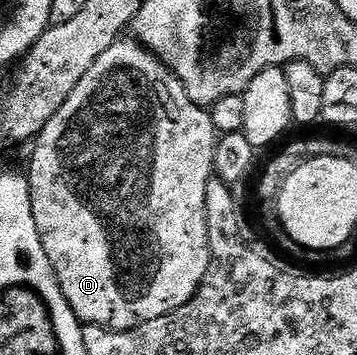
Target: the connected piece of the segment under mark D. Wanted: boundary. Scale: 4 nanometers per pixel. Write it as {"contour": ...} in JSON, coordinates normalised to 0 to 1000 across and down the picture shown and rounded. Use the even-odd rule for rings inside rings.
{"contour":[[[339,107],[325,124],[305,130],[305,141],[294,141],[294,152],[283,152],[283,163],[272,163],[272,175],[249,186],[249,208],[238,208],[227,231],[216,231],[216,254],[204,254],[204,265],[182,276],[182,299],[171,299],[171,310],[160,310],[160,321],[137,332],[126,366],[115,366],[98,386],[98,420],[87,428],[87,485],[73,487],[76,507],[87,515],[92,625],[104,637],[104,659],[115,659],[115,693],[126,693],[126,715],[137,715],[137,738],[165,786],[171,828],[182,828],[182,851],[193,851],[204,885],[232,913],[269,913],[308,924],[317,935],[347,935],[406,907],[429,907],[429,896],[451,896],[496,876],[557,825],[557,808],[569,803],[569,786],[591,746],[574,524],[585,524],[602,482],[597,434],[605,392],[608,375],[588,313],[571,296],[546,293],[496,217],[375,107]]]}

